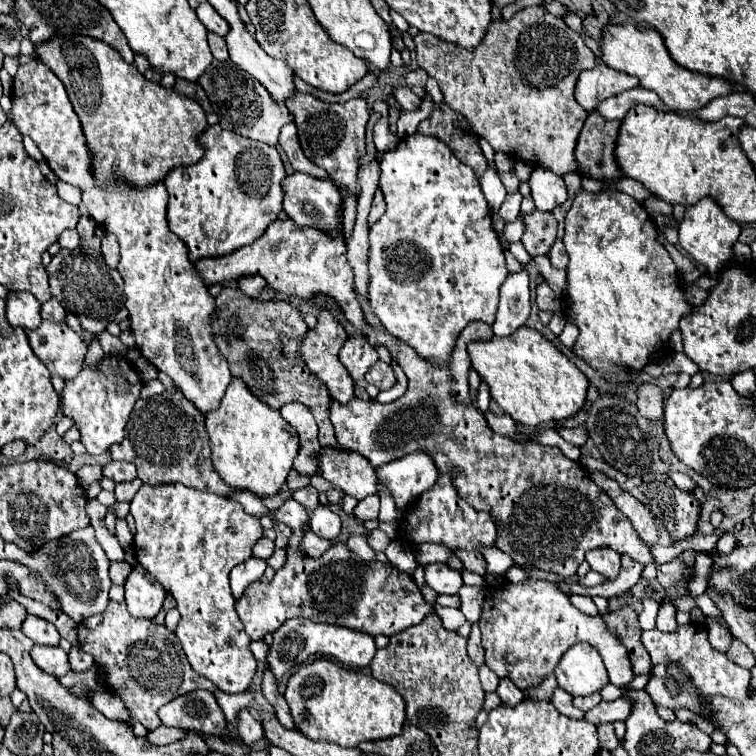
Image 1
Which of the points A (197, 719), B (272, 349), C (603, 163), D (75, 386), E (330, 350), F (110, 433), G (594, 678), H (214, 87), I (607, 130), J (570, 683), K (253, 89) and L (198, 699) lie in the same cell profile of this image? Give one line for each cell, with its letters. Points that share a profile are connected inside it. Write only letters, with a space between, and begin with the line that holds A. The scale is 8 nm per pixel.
A L
B
C I
D F
E
G J
H K

